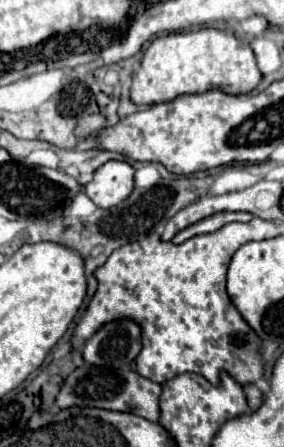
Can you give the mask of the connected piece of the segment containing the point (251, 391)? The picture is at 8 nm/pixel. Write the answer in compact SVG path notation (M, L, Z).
M247 383L247 385L245 385L245 395L247 395L247 401L249 401L251 411L255 411L255 409L261 405L261 397L263 397L263 393L261 393L253 383Z

